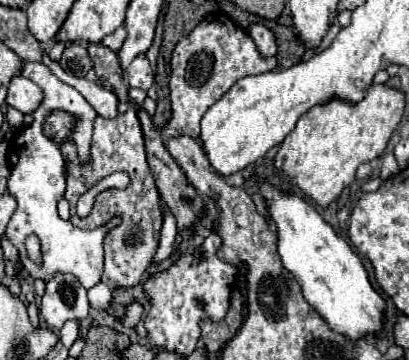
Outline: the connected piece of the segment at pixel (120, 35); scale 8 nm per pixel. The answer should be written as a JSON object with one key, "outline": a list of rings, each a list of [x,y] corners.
{"outline":[[[120,25],[114,33],[106,35],[106,37],[102,39],[102,45],[106,45],[108,49],[112,49],[114,53],[118,53],[118,49],[122,47],[122,41],[126,41],[126,27],[124,27],[124,25]]]}

